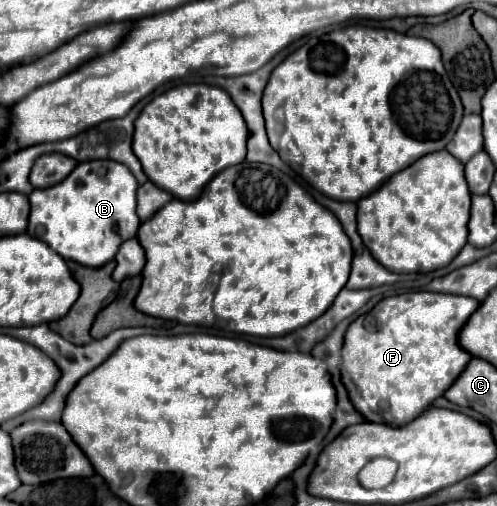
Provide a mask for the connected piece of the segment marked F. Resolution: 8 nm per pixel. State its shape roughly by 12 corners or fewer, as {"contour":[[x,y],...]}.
{"contour":[[471,297],[381,299],[347,329],[343,383],[403,427],[471,361]]}

